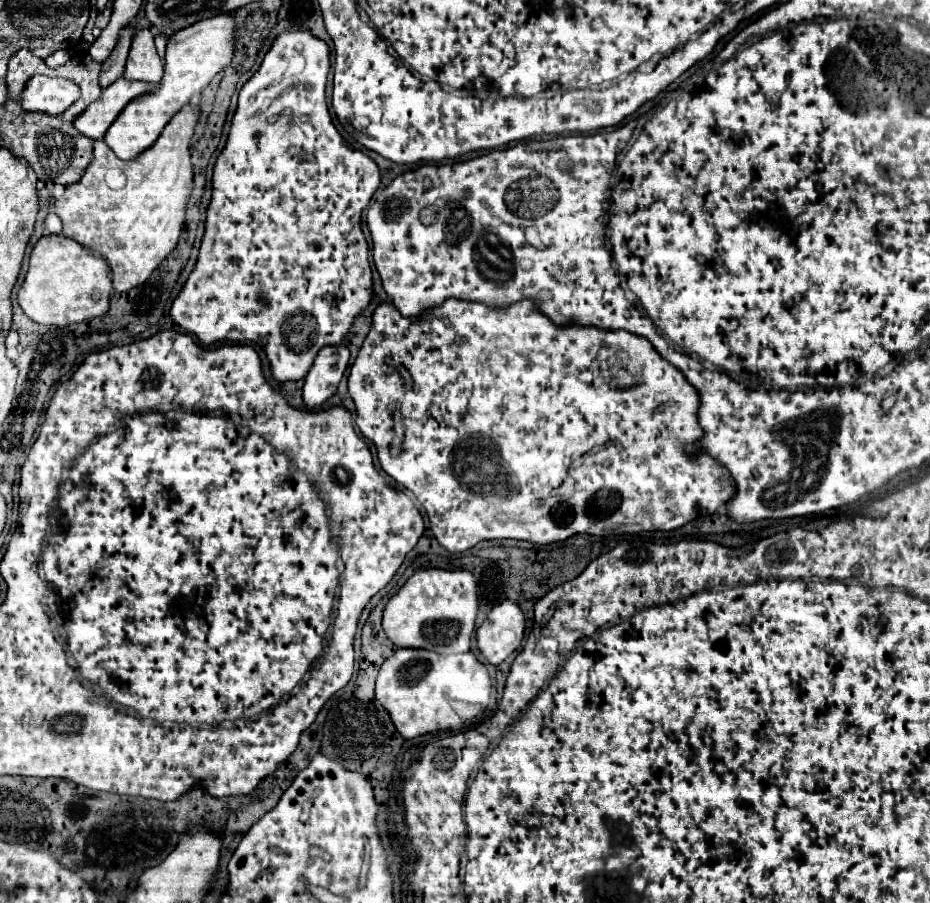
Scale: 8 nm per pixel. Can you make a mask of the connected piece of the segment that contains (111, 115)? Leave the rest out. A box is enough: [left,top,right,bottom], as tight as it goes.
[74,77,158,139]

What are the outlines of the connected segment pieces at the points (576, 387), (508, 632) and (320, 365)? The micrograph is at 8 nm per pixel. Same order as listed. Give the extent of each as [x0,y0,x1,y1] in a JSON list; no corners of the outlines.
[[348,299,734,553],[476,601,526,665],[302,345,350,409]]

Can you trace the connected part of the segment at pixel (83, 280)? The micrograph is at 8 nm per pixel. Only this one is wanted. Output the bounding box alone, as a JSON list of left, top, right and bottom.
[18,235,112,327]

